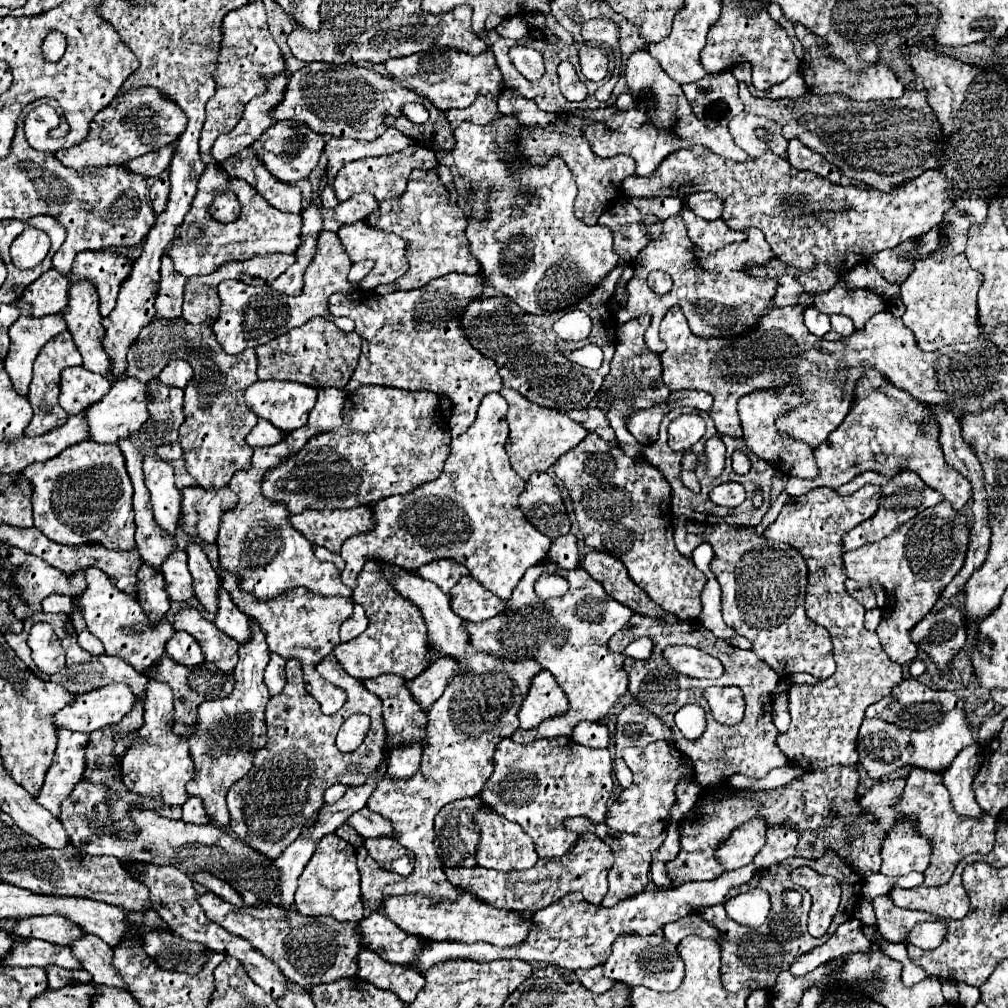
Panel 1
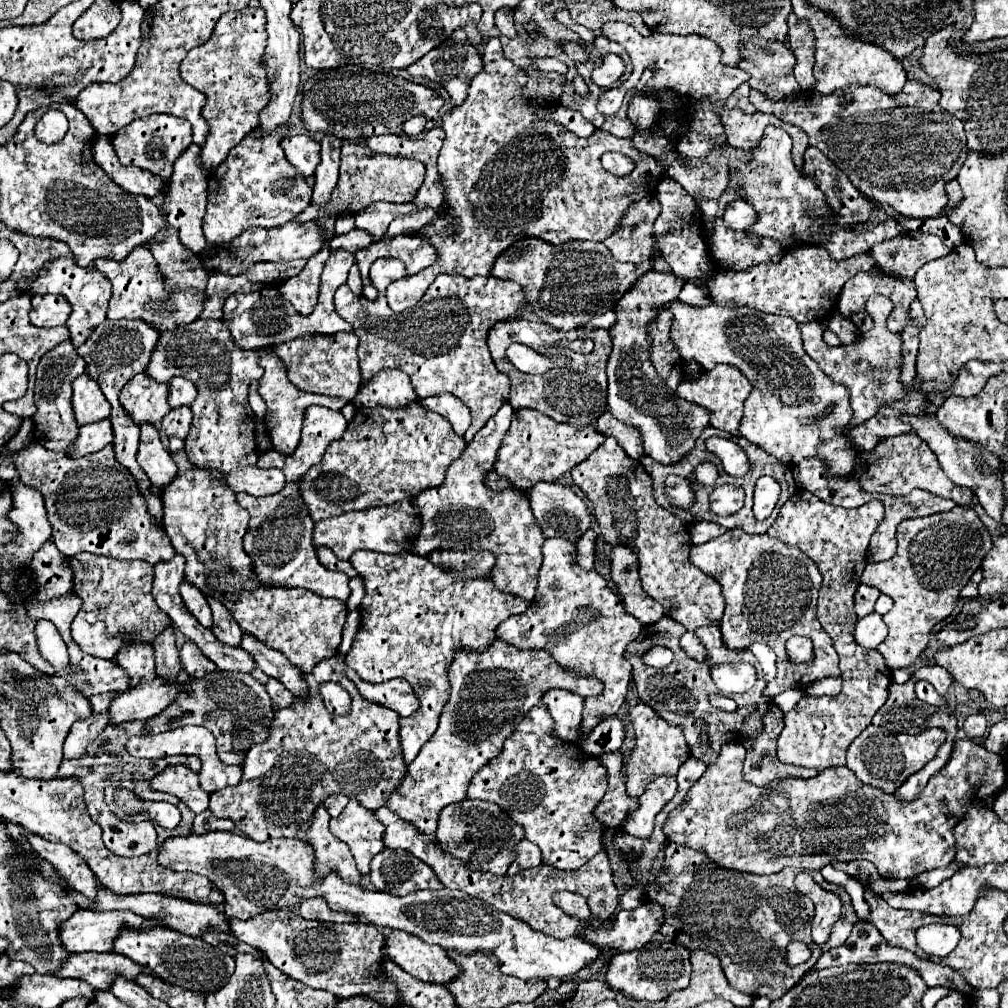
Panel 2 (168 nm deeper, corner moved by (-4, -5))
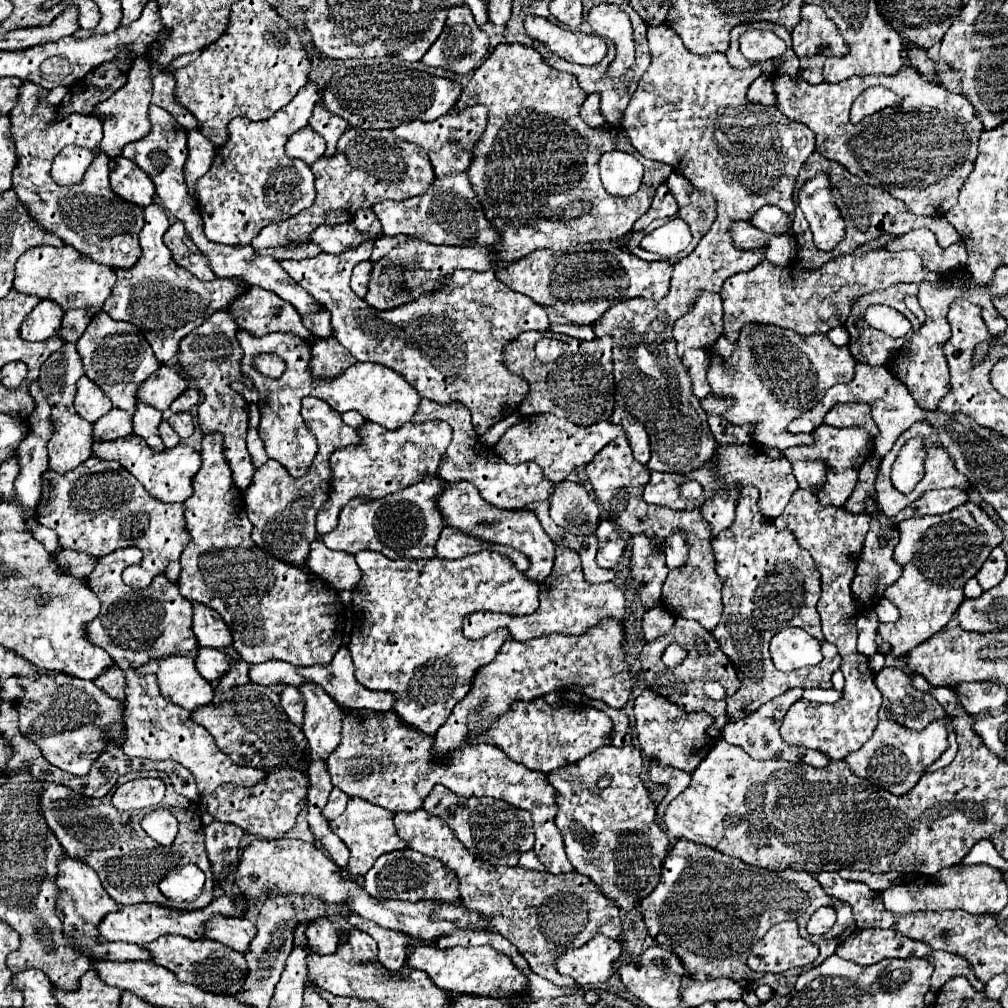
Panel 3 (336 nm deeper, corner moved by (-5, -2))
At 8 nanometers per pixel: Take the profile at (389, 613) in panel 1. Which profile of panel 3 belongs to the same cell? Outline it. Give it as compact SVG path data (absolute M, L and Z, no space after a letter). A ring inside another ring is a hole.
M490 550L460 560L390 560L378 552L358 552L356 562L362 570L362 580L352 592L354 628L348 642L354 660L354 676L368 690L378 686L382 692L392 692L396 696L394 712L420 732L432 736L446 722L454 704L468 694L478 668L494 660L496 652L510 636L506 628L498 628L482 640L468 640L462 634L464 616L476 610L510 616L532 614L538 610L538 584L520 572L508 556Z

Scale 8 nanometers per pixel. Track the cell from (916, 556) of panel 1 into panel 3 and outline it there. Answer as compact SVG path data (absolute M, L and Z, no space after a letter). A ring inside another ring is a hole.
M966 502L966 504L954 508L948 514L924 516L924 518L918 518L918 520L902 520L898 524L898 530L900 530L900 542L894 550L894 560L904 566L904 572L886 590L886 598L900 608L902 616L894 624L880 624L878 626L878 634L892 644L890 656L894 656L894 658L900 658L906 652L910 652L912 648L916 648L918 644L926 642L930 636L934 636L934 632L940 632L952 620L954 612L958 610L958 604L964 600L964 594L962 594L964 584L972 576L976 576L976 572L988 560L992 548L1000 546L1002 540L1004 540L1000 526L996 522L992 522L990 516L974 502ZM934 532L960 532L960 534L956 534L956 536L936 536Z

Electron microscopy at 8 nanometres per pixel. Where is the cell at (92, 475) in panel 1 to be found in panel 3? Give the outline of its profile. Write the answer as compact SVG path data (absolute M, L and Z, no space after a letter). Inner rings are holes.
M88 458L66 476L50 470L44 472L42 498L36 514L40 524L56 530L62 548L78 548L92 556L104 556L122 546L140 548L144 552L148 582L138 582L134 588L146 588L170 562L180 560L180 554L192 540L186 528L184 510L184 504L168 504L150 496L118 462Z

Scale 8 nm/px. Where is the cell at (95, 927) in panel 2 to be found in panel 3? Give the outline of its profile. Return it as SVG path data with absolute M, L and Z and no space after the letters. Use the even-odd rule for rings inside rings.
M218 896L206 908L192 910L192 912L158 908L158 906L152 906L152 904L142 904L142 908L120 908L118 912L112 912L110 916L106 916L102 920L98 930L100 930L102 940L108 940L108 942L122 940L122 942L132 942L132 944L140 944L140 946L144 946L148 942L154 942L158 936L166 936L166 934L178 934L178 936L186 936L190 940L202 940L202 938L206 938L206 922L214 914L234 916L234 918L244 918L246 916L246 912L240 910L232 898Z

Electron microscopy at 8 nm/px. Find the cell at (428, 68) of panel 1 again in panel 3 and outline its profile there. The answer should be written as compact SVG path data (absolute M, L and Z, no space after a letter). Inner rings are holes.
M462 4L462 6L452 6L452 8L448 10L448 18L446 18L446 24L444 24L442 34L440 34L438 40L432 44L430 52L426 52L426 56L422 58L422 62L424 62L426 66L440 66L440 68L452 70L454 74L464 76L464 74L476 70L476 68L482 64L488 48L490 48L488 36L476 26L470 8L468 8L466 4Z

